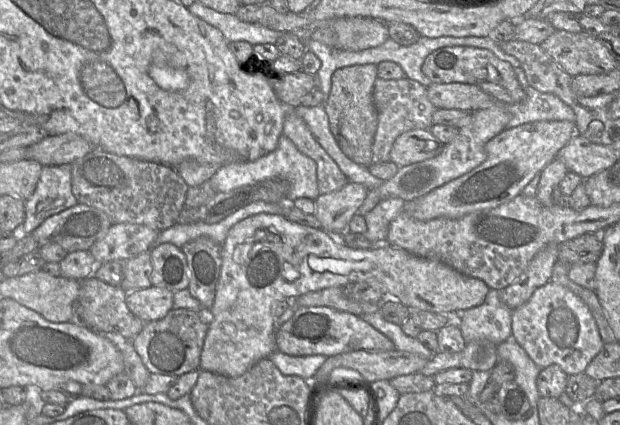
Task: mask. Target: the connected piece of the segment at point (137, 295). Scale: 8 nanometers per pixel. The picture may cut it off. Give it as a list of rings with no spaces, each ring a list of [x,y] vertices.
[[[155,285],[128,292],[126,304],[129,310],[144,323],[164,318],[173,309],[173,292]]]

